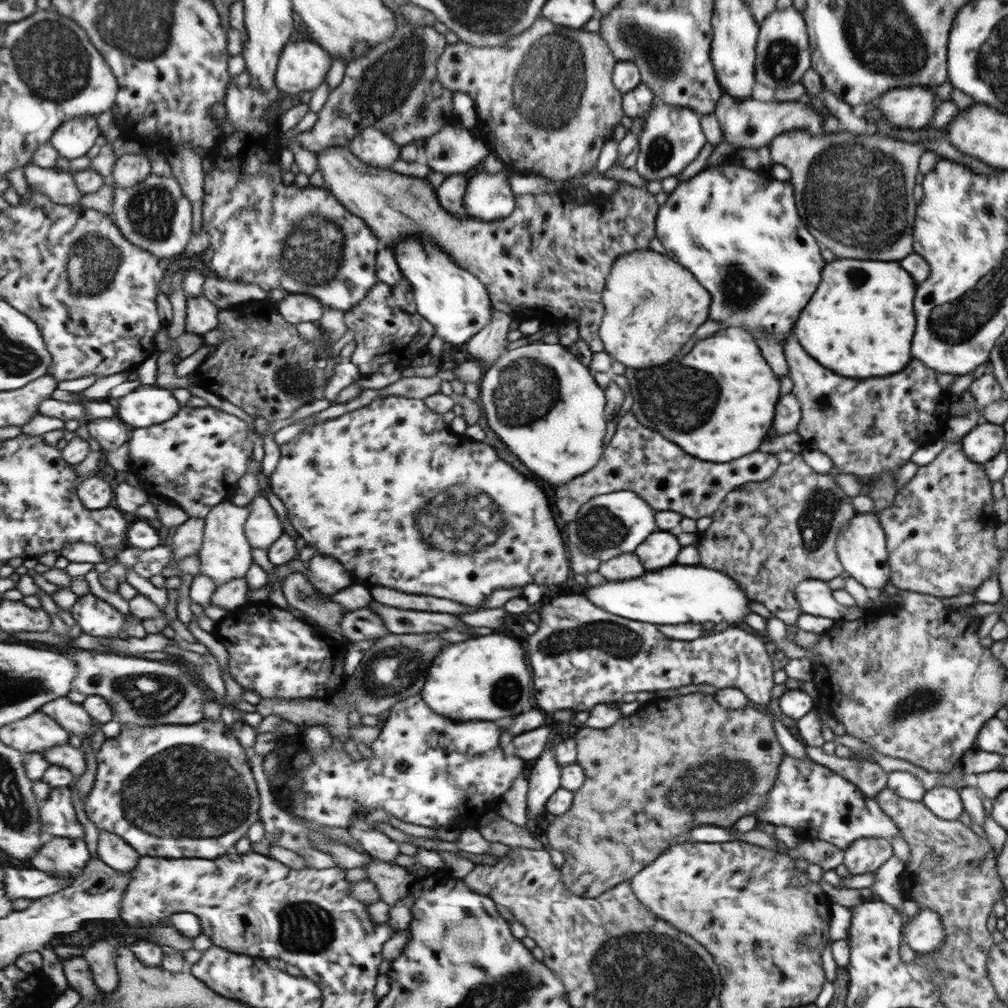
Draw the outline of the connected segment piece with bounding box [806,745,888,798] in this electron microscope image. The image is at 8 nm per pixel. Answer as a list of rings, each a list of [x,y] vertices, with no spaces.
[[[806,745],[807,755],[818,764],[827,766],[836,774],[855,784],[868,798],[876,798],[887,786],[887,774],[875,761],[858,761],[826,754],[822,747]]]

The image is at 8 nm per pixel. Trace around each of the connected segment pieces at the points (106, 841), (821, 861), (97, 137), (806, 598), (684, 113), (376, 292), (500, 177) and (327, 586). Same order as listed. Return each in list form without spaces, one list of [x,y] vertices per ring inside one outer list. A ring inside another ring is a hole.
[[[100,830],[98,854],[112,868],[130,874],[141,863],[140,854],[125,838],[119,834]]]
[[[805,839],[791,851],[794,857],[802,857],[809,863],[818,864],[823,871],[842,869],[844,849],[825,840]]]
[[[97,116],[74,118],[65,122],[51,143],[61,152],[61,156],[69,160],[86,156],[96,144],[102,143],[102,128]]]
[[[808,579],[800,582],[796,590],[799,600],[800,612],[833,618],[834,620],[853,621],[860,619],[867,613],[857,605],[852,607],[842,606],[833,598],[833,591],[828,582],[822,580]]]
[[[663,102],[651,108],[649,113],[648,117],[643,120],[636,170],[648,182],[677,177],[694,158],[698,158],[700,150],[707,142],[702,130],[701,116],[687,107],[668,105]]]
[[[376,284],[360,304],[347,311],[346,315],[347,326],[356,332],[358,344],[352,361],[360,367],[362,376],[378,372],[387,362],[393,362],[398,368],[410,367],[415,357],[427,353],[427,344],[434,336],[434,326],[416,312],[417,304],[414,304],[412,294],[404,296],[406,290],[379,285],[386,290],[380,290]]]
[[[506,169],[497,174],[485,172],[467,182],[463,207],[470,217],[495,221],[506,218],[514,210],[515,195]]]
[[[318,553],[308,564],[308,578],[326,596],[338,594],[341,590],[356,584],[354,574],[340,560]]]

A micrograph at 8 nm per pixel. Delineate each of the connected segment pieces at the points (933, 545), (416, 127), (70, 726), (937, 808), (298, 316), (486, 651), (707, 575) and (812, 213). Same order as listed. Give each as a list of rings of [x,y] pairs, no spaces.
[[[961,439],[960,441],[947,443],[934,461],[923,467],[918,466],[917,472],[908,481],[908,484],[898,488],[892,506],[885,508],[882,512],[877,512],[880,515],[880,523],[883,526],[883,530],[887,532],[887,547],[890,549],[891,584],[900,592],[908,590],[920,594],[930,594],[938,598],[956,597],[960,594],[976,592],[988,580],[988,577],[998,573],[998,558],[1000,558],[1000,552],[998,552],[998,547],[996,547],[996,524],[998,524],[998,518],[994,516],[992,504],[994,504],[994,498],[992,498],[992,492],[990,492],[990,477],[986,473],[986,467],[980,463],[972,462],[967,457],[967,453],[963,450]]]
[[[393,10],[392,12],[394,14],[396,14],[397,17],[397,22],[399,23],[398,29],[397,31],[394,33],[394,37],[380,43],[379,45],[377,45],[376,47],[372,48],[372,49],[368,49],[366,50],[366,52],[363,52],[362,56],[358,57],[358,59],[356,59],[356,61],[354,61],[353,63],[350,63],[347,69],[347,74],[344,78],[344,83],[342,83],[342,85],[338,86],[336,88],[336,90],[333,90],[330,92],[329,95],[329,100],[328,102],[325,104],[325,107],[319,112],[320,114],[320,120],[317,124],[316,127],[311,128],[310,130],[303,132],[303,134],[299,134],[299,136],[297,136],[296,141],[301,142],[303,144],[303,147],[306,147],[308,150],[320,153],[323,150],[326,150],[328,148],[330,148],[331,146],[350,146],[351,142],[359,136],[360,133],[363,132],[363,130],[366,128],[376,128],[378,130],[383,131],[384,133],[386,133],[397,145],[400,145],[401,147],[404,146],[405,144],[411,143],[413,141],[418,141],[419,139],[426,139],[429,136],[432,136],[433,134],[436,134],[439,132],[440,129],[443,128],[443,126],[446,125],[450,125],[450,124],[456,124],[458,121],[458,116],[456,116],[454,114],[454,104],[453,104],[453,98],[454,98],[454,92],[452,92],[451,90],[448,90],[446,87],[443,86],[441,80],[439,79],[439,66],[438,66],[438,62],[439,62],[439,58],[443,55],[444,50],[448,47],[448,33],[447,34],[441,34],[440,30],[436,30],[436,26],[416,26],[416,23],[410,22],[410,20],[404,19],[404,17],[401,17],[399,14],[395,13]]]
[[[63,696],[43,706],[42,711],[53,716],[66,730],[83,739],[94,736],[95,719],[83,703],[74,703],[68,696]]]
[[[935,786],[924,793],[921,802],[942,819],[958,820],[964,812],[962,796],[954,787]]]
[[[288,293],[278,306],[285,320],[292,325],[321,321],[327,311],[317,296],[302,293]]]
[[[490,634],[490,636],[480,636],[472,638],[460,644],[450,644],[444,648],[440,654],[436,654],[434,662],[428,668],[428,678],[424,680],[424,688],[420,692],[422,700],[438,714],[443,714],[448,718],[459,719],[460,721],[506,721],[506,716],[516,717],[526,708],[534,707],[532,704],[532,677],[526,670],[526,660],[524,660],[524,650],[522,646],[506,636]]]
[[[672,565],[665,567],[658,572],[648,572],[644,578],[628,580],[628,582],[609,582],[598,586],[587,586],[581,588],[580,592],[590,599],[592,603],[600,608],[606,609],[610,614],[619,617],[629,618],[634,621],[642,621],[657,624],[686,624],[705,622],[728,622],[730,626],[742,624],[744,617],[752,614],[750,603],[752,602],[747,596],[747,592],[731,577],[724,574],[724,571],[712,570],[711,567],[690,566],[690,565]]]
[[[792,129],[775,137],[768,147],[772,162],[782,164],[790,171],[789,182],[795,186],[795,202],[806,220],[807,229],[838,259],[876,258],[896,262],[913,252],[915,194],[912,190],[915,190],[914,182],[918,176],[918,160],[924,152],[922,144],[884,137],[877,132],[864,136],[841,129],[813,135],[804,129]]]

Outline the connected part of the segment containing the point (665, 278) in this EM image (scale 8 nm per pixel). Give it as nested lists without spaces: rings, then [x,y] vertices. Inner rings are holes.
[[[650,250],[623,254],[616,262],[604,302],[608,302],[608,318],[603,318],[599,334],[604,350],[626,367],[645,369],[658,366],[676,356],[692,338],[702,322],[708,320],[710,294],[696,278],[667,255]]]

